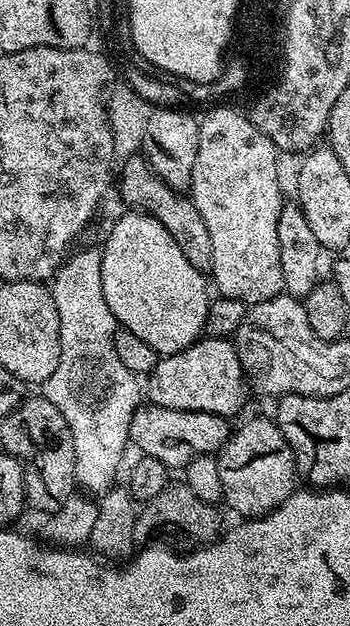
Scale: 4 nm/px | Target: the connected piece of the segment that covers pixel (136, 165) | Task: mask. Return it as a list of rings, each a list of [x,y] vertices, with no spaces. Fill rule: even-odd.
[[[144,156],[129,157],[125,161],[125,166],[120,166],[119,177],[121,173],[121,197],[126,201],[126,206],[136,207],[140,212],[150,213],[155,219],[159,219],[159,223],[163,223],[163,227],[167,227],[167,235],[171,235],[171,239],[175,239],[175,244],[179,246],[179,251],[183,251],[187,263],[191,263],[191,267],[202,271],[212,270],[213,260],[211,259],[211,234],[207,231],[207,223],[203,223],[203,215],[199,215],[199,211],[194,207],[192,200],[184,192],[167,187],[167,183],[163,183],[159,179],[159,175],[155,175],[155,171],[151,168]]]

